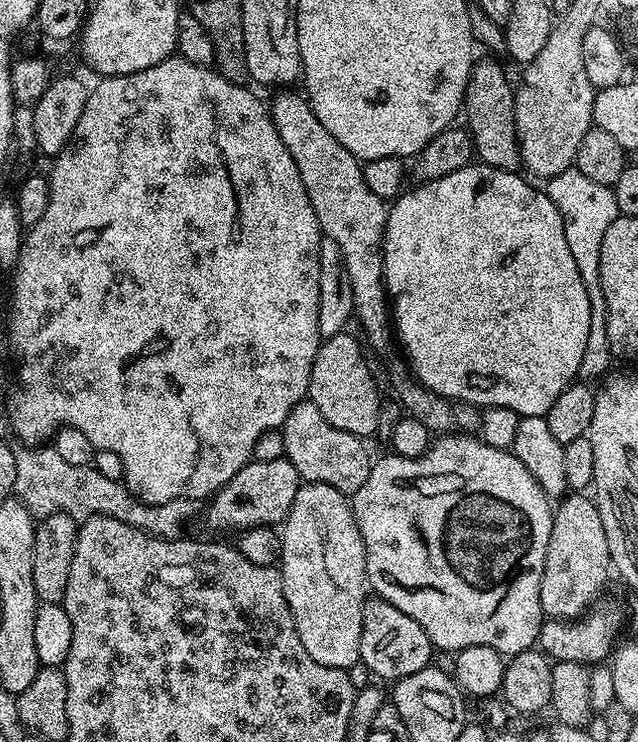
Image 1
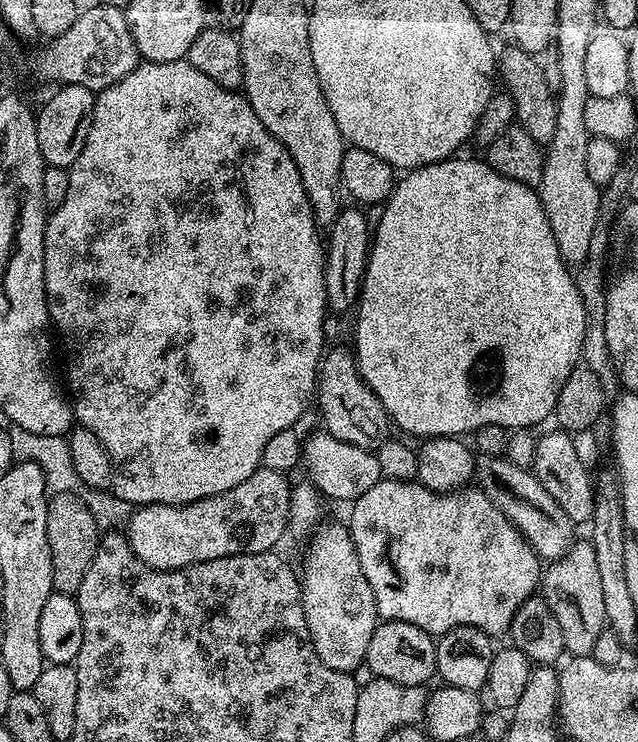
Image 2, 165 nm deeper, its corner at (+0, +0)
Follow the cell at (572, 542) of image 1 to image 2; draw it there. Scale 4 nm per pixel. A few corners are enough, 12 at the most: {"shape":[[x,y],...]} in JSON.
{"shape":[[573,543],[538,588],[565,653],[590,656],[606,630],[598,558]]}

